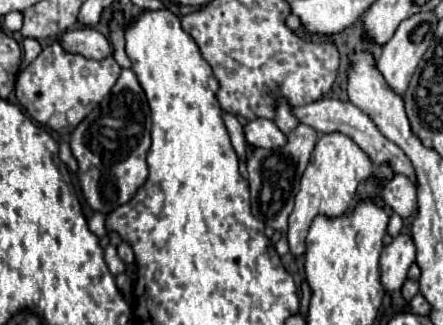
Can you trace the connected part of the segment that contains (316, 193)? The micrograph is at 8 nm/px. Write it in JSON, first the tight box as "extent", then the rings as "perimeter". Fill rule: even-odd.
{"extent":[286,133,374,255],"perimeter":[[[342,133],[322,135],[314,147],[308,169],[302,175],[302,185],[296,195],[294,211],[290,215],[290,229],[286,233],[290,251],[294,255],[304,255],[304,249],[306,249],[304,239],[314,215],[328,215],[328,217],[342,215],[354,203],[358,185],[366,181],[368,177],[372,177],[372,173],[374,173],[374,163],[348,135],[342,135]]]}

